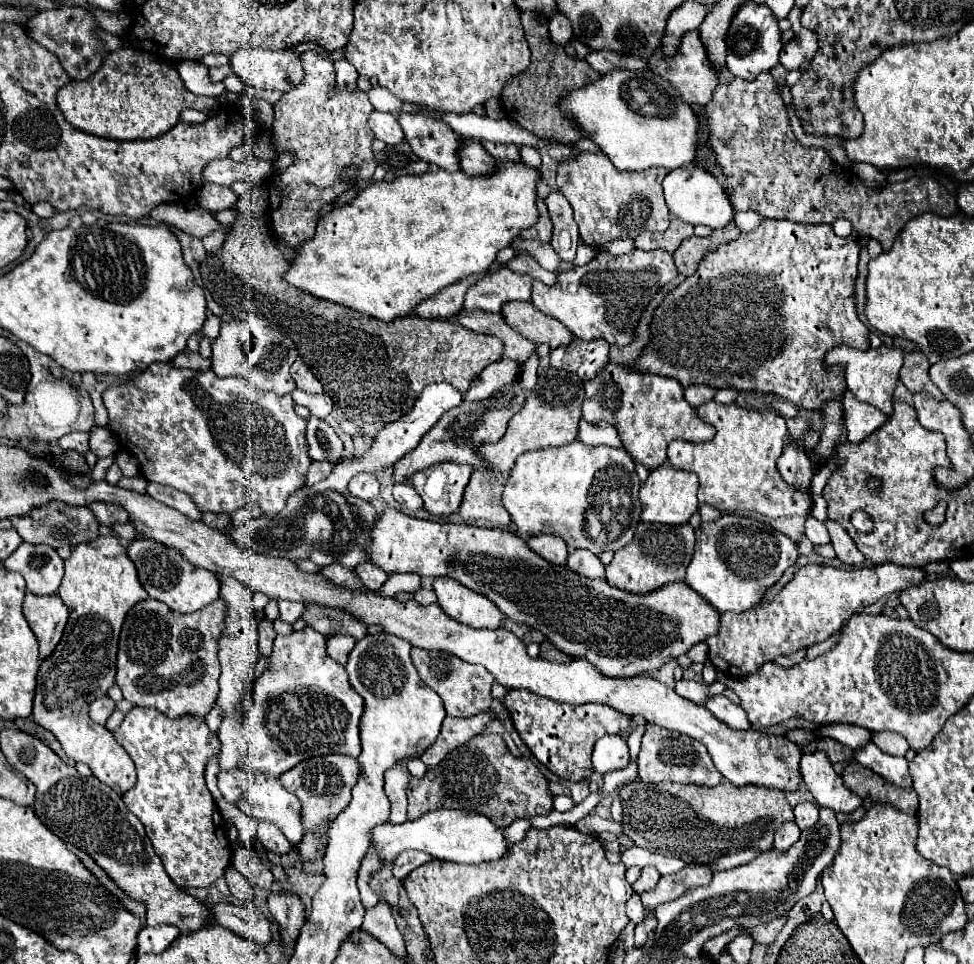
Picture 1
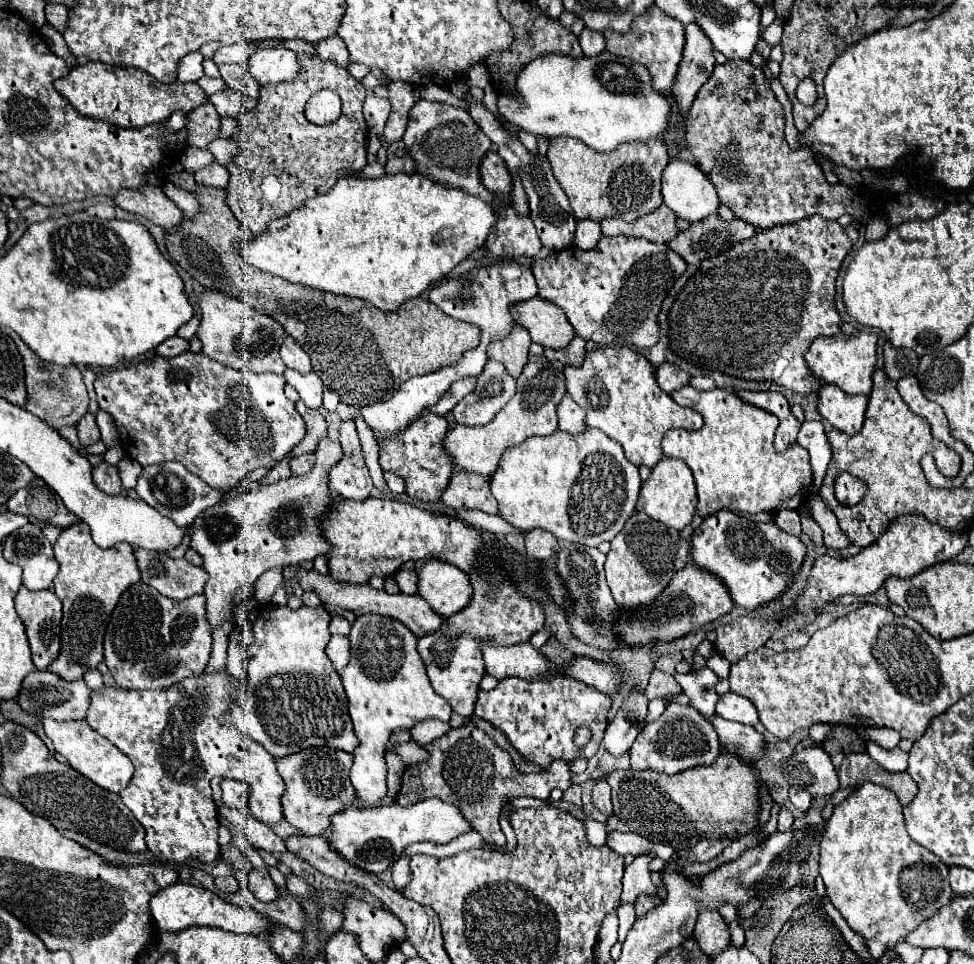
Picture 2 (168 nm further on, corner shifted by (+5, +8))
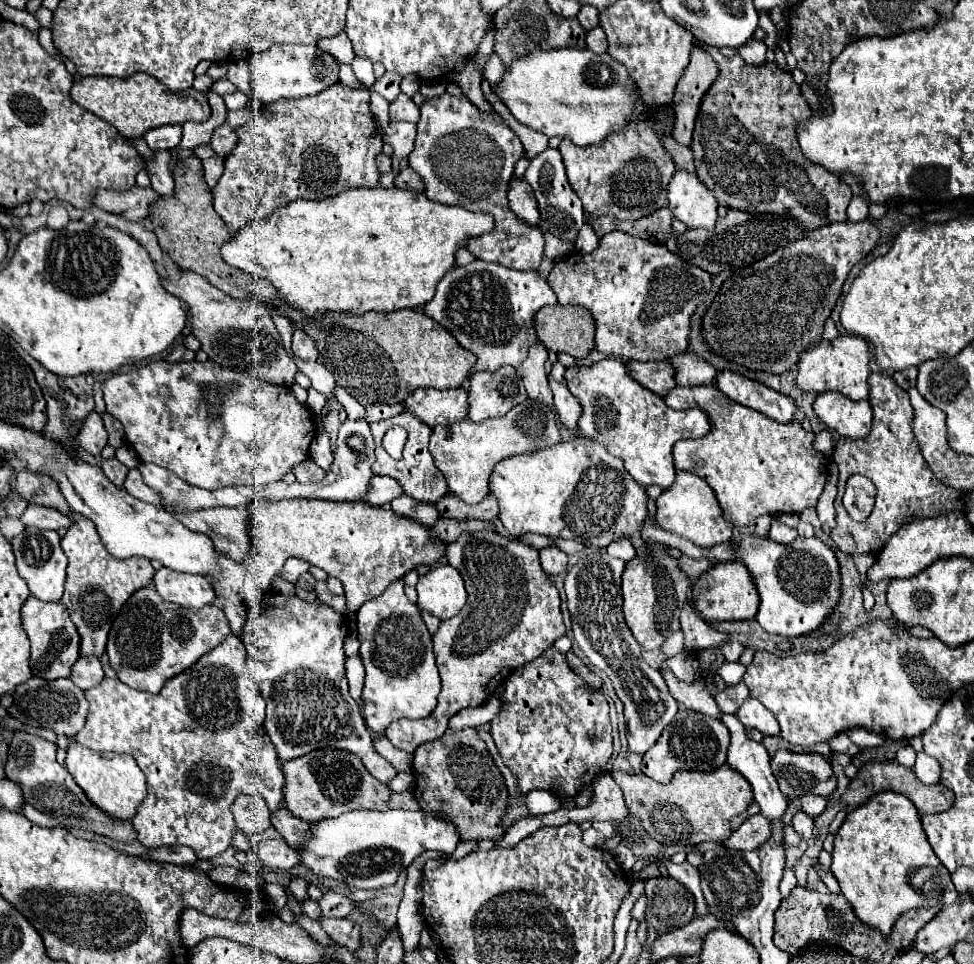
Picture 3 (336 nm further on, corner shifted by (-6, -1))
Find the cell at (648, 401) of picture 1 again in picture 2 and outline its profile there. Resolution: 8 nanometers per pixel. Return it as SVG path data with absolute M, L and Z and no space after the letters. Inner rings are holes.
M612 345L586 353L580 367L564 367L566 389L570 397L586 409L584 423L600 429L624 449L624 455L636 467L654 467L660 461L660 439L668 429L700 429L704 425L702 415L690 407L682 407L672 401L668 393L658 389L654 377L654 365L632 347Z

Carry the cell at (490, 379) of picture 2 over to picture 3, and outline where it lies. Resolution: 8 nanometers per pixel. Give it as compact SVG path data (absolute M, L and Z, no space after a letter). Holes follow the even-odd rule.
M501 366L493 374L477 372L469 382L469 418L473 422L505 416L513 406L527 400L523 382L513 366Z

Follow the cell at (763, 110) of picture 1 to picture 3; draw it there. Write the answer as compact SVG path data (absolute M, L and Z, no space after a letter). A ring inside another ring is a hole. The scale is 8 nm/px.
M705 46L705 50L719 64L719 78L707 90L693 132L693 154L697 176L715 194L717 202L725 208L745 210L749 214L773 214L793 218L799 226L813 230L835 222L847 220L847 206L851 202L851 190L841 182L839 176L831 174L819 164L805 160L797 144L797 126L809 120L811 108L799 92L799 84L793 82L789 72L777 68L777 64L763 64L759 68L745 64L735 54L725 58L717 48Z

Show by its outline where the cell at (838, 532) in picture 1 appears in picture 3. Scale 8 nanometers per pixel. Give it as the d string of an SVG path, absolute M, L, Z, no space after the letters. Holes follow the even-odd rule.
M831 464L829 466L829 478L827 478L827 484L825 484L825 490L823 494L819 496L819 502L817 502L817 514L819 514L819 522L823 526L823 532L829 536L833 526L837 526L835 522L835 494L837 494L837 466Z

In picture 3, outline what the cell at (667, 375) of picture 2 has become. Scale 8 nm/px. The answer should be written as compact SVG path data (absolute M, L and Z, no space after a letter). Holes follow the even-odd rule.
M633 360L627 366L637 382L641 382L645 388L653 390L659 396L669 394L669 390L673 390L677 386L675 368L671 366L669 360L661 360L661 362L637 362L637 360Z

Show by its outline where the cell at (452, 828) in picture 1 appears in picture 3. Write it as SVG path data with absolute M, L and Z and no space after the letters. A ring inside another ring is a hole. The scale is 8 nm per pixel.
M355 810L339 818L327 818L311 826L311 840L305 844L301 864L317 876L345 882L347 886L373 890L395 884L397 876L413 862L423 850L439 850L445 854L455 852L461 834L445 814L433 812L407 812L407 810Z

